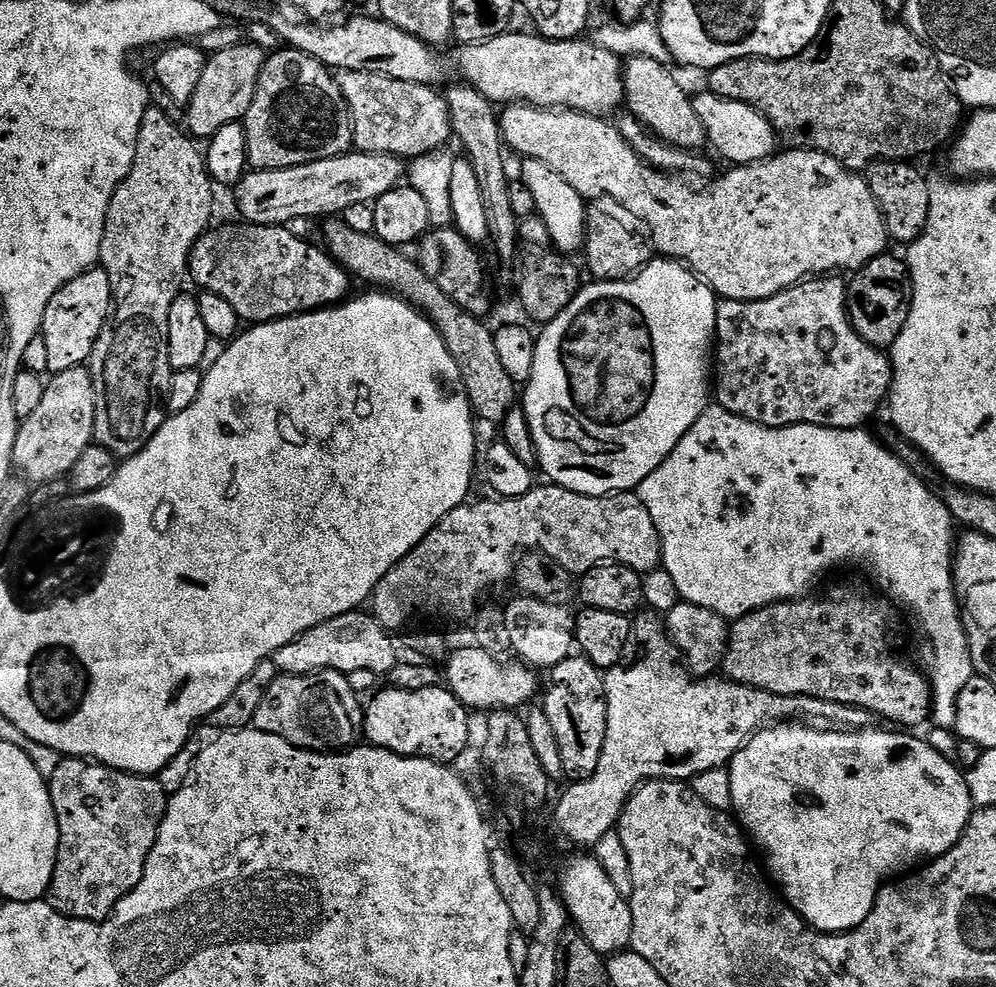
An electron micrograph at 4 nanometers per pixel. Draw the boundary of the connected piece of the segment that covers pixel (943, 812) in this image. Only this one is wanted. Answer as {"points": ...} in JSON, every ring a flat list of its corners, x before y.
{"points":[[780,722,775,726,765,726,748,741,744,747,736,751,727,765,726,771,730,778,730,794,732,795,731,811,735,819,742,825,743,831,760,848,764,848,764,856,768,859,768,868,772,871,771,879,778,885,783,899,792,905,793,910,800,913,800,917,809,928,818,932,835,934,848,932,858,927,874,910,876,895,881,888,893,878,923,865,938,856,944,856,960,841,965,826,971,818,974,805,972,802,968,781,965,773,953,761,947,760,931,749,926,742,916,734,903,736,903,731,876,732,877,730,849,730,838,732,822,728,810,728,803,722]]}

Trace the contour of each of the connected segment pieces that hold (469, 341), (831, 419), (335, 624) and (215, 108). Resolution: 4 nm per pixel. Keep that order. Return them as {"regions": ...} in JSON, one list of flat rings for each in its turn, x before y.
{"regions":[[[340,218,329,219,325,224,328,225,324,228,323,243,332,258,355,279,357,276,358,279,365,280,368,286,395,294,413,308,425,313,436,325,454,362,458,362,475,419,485,420,496,426,503,425,506,414,517,407,518,385,502,366,498,349,494,346,493,329,488,329,483,319,471,316,446,294,442,294,440,287,430,282,430,278,426,278,419,263,404,253,407,251,382,242,374,234,358,234,358,230,350,230,350,226,346,226]],[[825,274,815,278,805,278,800,283,795,284,792,288,783,288,778,294,774,294,765,300,725,300,721,299,716,306,716,335,714,337,714,400,719,407,730,410,734,414,738,414,742,418,746,418,755,424,761,424,767,428,789,428,795,424,813,424,814,426,822,426,823,428,858,428,863,429,864,424,876,411,881,407,885,407,888,394,892,391,892,362,887,351,878,349,870,342,866,342,860,335,852,328,852,323,848,317,848,289,845,281,836,274]],[[357,610,330,618,306,630,294,642,282,646,270,657,277,673,285,676,310,676,314,672,357,672,366,670,373,677,387,677,398,663,396,644,375,616]],[[247,42,235,44,221,52,211,53,204,61,202,78,199,79,198,86,195,87,194,94,186,106,187,131,193,137,210,138,218,134,222,126,241,123,246,110,250,110,250,102,254,102,254,94,258,90,258,78,262,74,265,59,266,52,263,52,258,45]]]}

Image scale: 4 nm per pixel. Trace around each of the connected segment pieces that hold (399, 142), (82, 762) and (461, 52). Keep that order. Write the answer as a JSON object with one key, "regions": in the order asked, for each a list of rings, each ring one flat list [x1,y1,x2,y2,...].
{"regions":[[[362,70,340,72,336,76,336,84,350,110,352,143,357,153,415,158,443,149,448,144,447,140,453,139,448,102,441,93,439,96,436,88,427,88,414,82,398,82,398,78,386,78,377,72]],[[83,758,61,759,58,770,48,780,48,793,58,822,58,854,52,881,46,893,50,907,71,920,102,921,111,916,126,894,142,882,146,858,158,838,160,824,164,821,166,794,159,779,152,776,133,776,104,764]],[[509,30,486,42,459,45,455,49,459,79,496,106,523,102,534,108,600,116,625,103,621,57,610,54,610,50,602,50,594,42,586,44,582,38,547,40,545,36,529,32]]]}

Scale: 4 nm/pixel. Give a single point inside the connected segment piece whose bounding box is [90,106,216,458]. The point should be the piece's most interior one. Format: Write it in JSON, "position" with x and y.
{"position":[160,211]}

